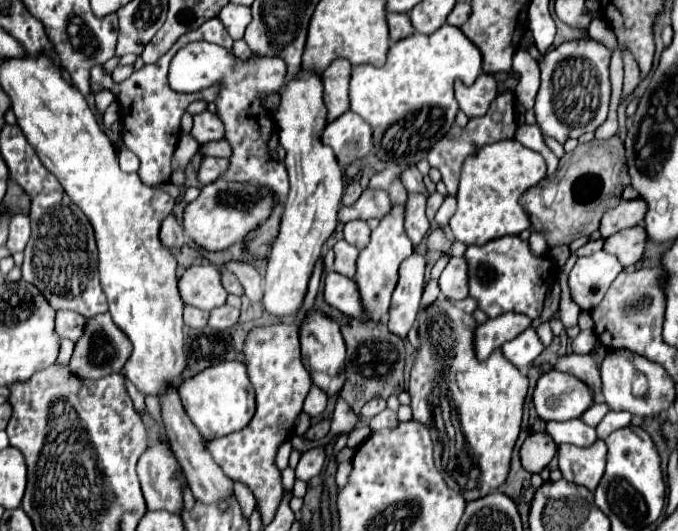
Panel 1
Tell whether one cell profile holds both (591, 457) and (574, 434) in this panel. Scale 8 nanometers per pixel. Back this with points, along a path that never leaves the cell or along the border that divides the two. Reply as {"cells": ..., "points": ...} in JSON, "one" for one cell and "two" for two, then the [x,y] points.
{"cells":"two","points":[[558,445],[572,444],[574,445],[574,447],[588,448],[593,447],[593,444],[596,444],[598,442],[598,439]]}

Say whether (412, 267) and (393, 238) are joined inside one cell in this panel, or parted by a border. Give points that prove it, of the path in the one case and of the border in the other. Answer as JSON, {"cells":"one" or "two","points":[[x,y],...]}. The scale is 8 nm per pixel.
{"cells":"two","points":[[387,320],[392,295],[399,279],[399,268],[416,249]]}

